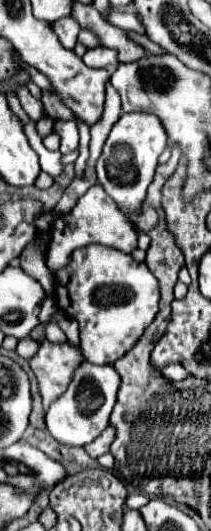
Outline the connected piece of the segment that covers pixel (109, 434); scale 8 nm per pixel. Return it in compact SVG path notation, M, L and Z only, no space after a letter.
M109 425L97 441L93 441L91 445L87 445L87 447L85 447L85 451L87 451L93 459L97 459L99 455L103 455L103 453L107 453L107 451L109 451L109 447L111 447L113 439L115 439L115 429Z

